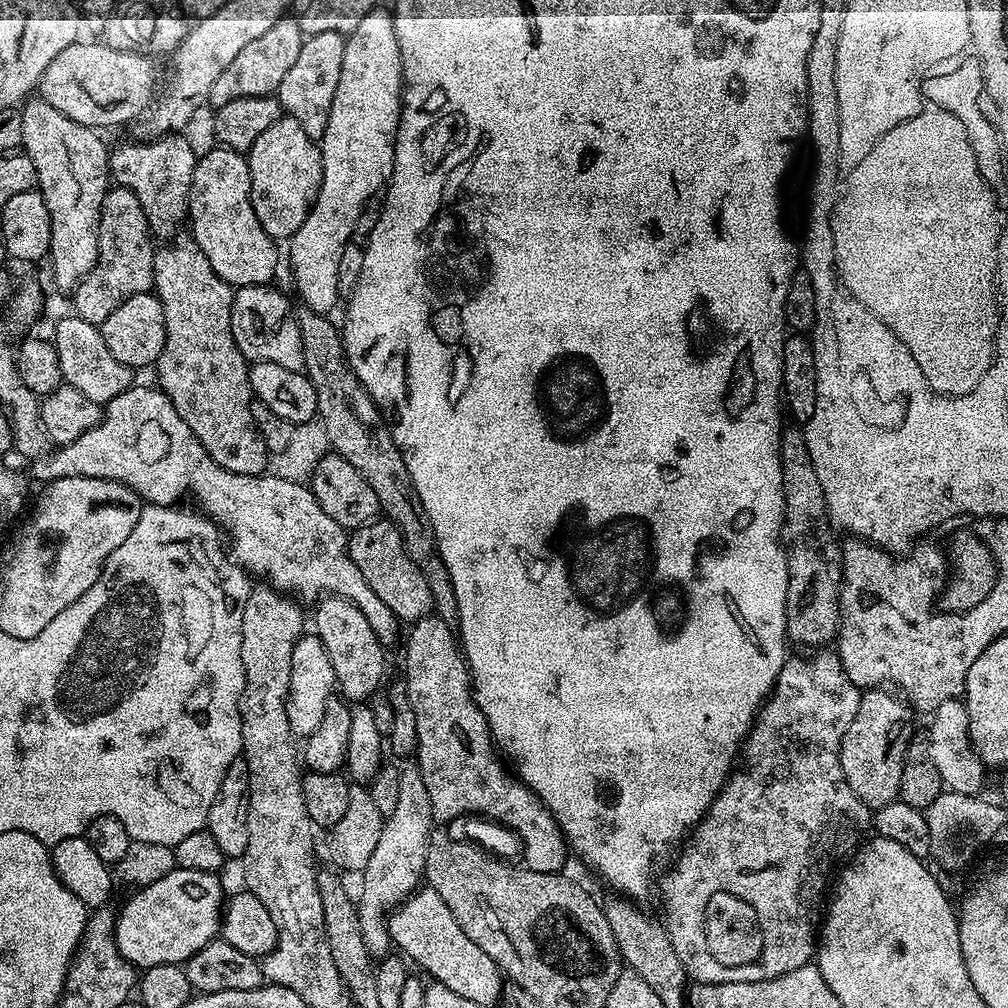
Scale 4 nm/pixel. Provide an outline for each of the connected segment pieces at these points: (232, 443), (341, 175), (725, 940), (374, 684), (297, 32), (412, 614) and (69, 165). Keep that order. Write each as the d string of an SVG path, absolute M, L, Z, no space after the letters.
M180 234L165 248L157 247L154 258L154 294L162 302L166 338L164 349L156 360L154 371L160 381L158 387L165 392L182 422L202 442L210 458L227 472L243 476L258 476L270 459L270 453L252 413L253 394L248 370L249 361L245 360L242 350L234 342L232 333L232 298L234 289L222 278L214 274L210 258L202 254L196 241Z
M376 7L358 30L347 33L342 54L342 74L338 74L338 90L334 90L334 106L330 106L330 122L326 122L323 140L319 141L322 154L324 181L319 194L308 212L306 222L287 241L286 256L292 259L292 272L296 275L296 288L303 303L312 312L331 313L336 299L341 299L338 286L338 264L343 248L352 239L354 226L362 214L364 204L377 195L391 181L396 157L396 132L400 128L400 110L404 99L404 71L402 54L398 50L398 34L394 34L391 11Z
M820 650L809 656L812 656L809 660L803 660L800 656L794 657L793 660L792 657L785 659L776 684L772 687L772 694L765 700L755 724L748 731L747 740L742 745L742 764L744 760L745 770L736 770L729 775L706 815L692 829L692 844L685 843L679 849L680 857L673 862L672 869L665 874L664 881L660 884L660 892L664 895L663 919L666 921L668 937L674 946L674 954L678 954L685 972L693 981L702 984L762 982L773 980L782 974L790 974L790 970L798 970L803 964L809 963L818 947L816 911L819 908L821 911L822 901L825 899L824 887L827 884L829 887L830 877L837 865L845 858L851 857L865 839L864 831L868 828L870 809L856 797L854 790L850 790L850 782L846 782L846 774L842 774L840 765L840 743L846 730L850 730L850 722L854 722L854 714L858 714L858 702L862 692L854 682L850 682L850 678L846 678L846 670L842 670L842 662L835 651Z
M327 595L315 608L316 613L310 616L311 623L312 620L316 623L314 635L320 639L322 646L326 646L326 654L330 654L330 666L334 666L339 695L348 702L371 701L381 691L380 683L384 680L385 645L380 643L370 622L366 622L366 614L362 614L354 602L341 596Z
M285 14L280 20L262 34L255 42L249 42L245 48L234 57L234 62L222 70L222 75L208 95L208 104L213 109L226 106L234 98L250 98L251 96L270 96L279 88L282 78L286 78L286 70L294 66L298 54L302 54L302 46L306 37L300 28L299 19L295 15Z
M377 518L371 524L364 524L349 535L347 550L354 566L362 570L366 586L370 586L370 590L374 590L374 594L378 594L378 598L382 598L382 602L390 606L397 620L415 622L433 611L430 586L418 566L410 562L398 526L394 526L386 518Z
M32 98L23 105L20 112L22 118L22 145L23 151L30 158L30 162L34 162L34 170L36 171L36 183L38 191L42 194L42 198L46 198L46 206L50 210L50 261L52 260L52 276L56 279L56 284L65 294L71 294L86 278L86 274L90 274L90 270L94 270L94 266L98 262L98 242L100 241L100 211L102 210L102 202L110 187L110 173L108 171L108 157L110 155L109 145L104 145L104 140L99 131L94 128L87 128L78 122L74 122L70 118L66 118L66 114L62 114L62 110L58 110L55 106L48 103L47 100Z

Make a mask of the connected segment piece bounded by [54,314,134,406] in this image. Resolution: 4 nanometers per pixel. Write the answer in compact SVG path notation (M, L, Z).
M75 314L64 316L56 324L54 343L58 350L58 366L62 366L64 383L74 386L74 390L82 390L86 398L94 398L94 402L103 406L133 386L133 369L118 362L114 354L106 350L106 342L97 325L86 322Z

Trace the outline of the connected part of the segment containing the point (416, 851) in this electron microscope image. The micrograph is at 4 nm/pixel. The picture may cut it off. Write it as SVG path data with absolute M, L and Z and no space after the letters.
M406 766L400 768L398 778L398 806L394 806L394 814L390 814L382 826L382 834L378 837L378 847L370 862L364 867L362 879L364 889L358 892L358 911L362 938L366 942L366 950L373 958L389 955L388 917L394 908L399 908L413 892L421 887L424 880L424 867L428 853L428 839L434 831L430 793L426 791L426 782L422 779L419 767Z

